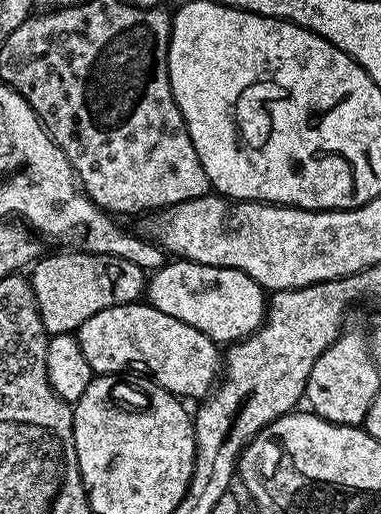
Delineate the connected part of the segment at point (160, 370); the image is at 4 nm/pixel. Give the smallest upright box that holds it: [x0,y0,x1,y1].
[75,301,222,400]

